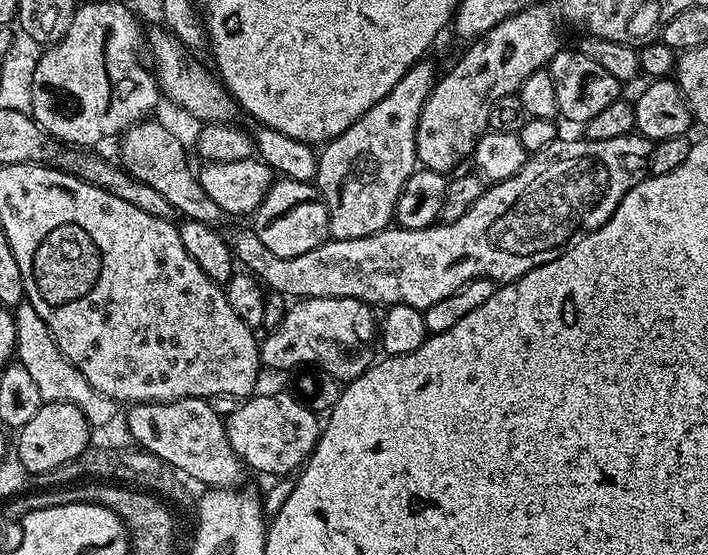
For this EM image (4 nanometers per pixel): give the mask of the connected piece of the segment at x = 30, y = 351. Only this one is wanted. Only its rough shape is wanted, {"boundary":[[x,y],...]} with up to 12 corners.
{"boundary":[[25,298],[17,306],[15,359],[44,403],[78,406],[93,429],[117,401],[94,390],[58,350]]}

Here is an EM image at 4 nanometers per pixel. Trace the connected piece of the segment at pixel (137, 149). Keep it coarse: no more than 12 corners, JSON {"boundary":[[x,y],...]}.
{"boundary":[[156,118],[119,137],[129,176],[181,217],[226,213],[188,169],[180,140]]}

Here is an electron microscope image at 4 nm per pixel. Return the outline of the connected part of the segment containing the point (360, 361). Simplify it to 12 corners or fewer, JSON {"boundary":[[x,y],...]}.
{"boundary":[[354,298],[289,303],[259,341],[268,368],[317,364],[337,382],[370,367],[373,309]]}

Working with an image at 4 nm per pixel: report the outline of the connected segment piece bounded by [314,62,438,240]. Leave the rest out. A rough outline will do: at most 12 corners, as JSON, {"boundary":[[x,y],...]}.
{"boundary":[[413,66],[319,149],[331,239],[393,223],[438,79]]}

